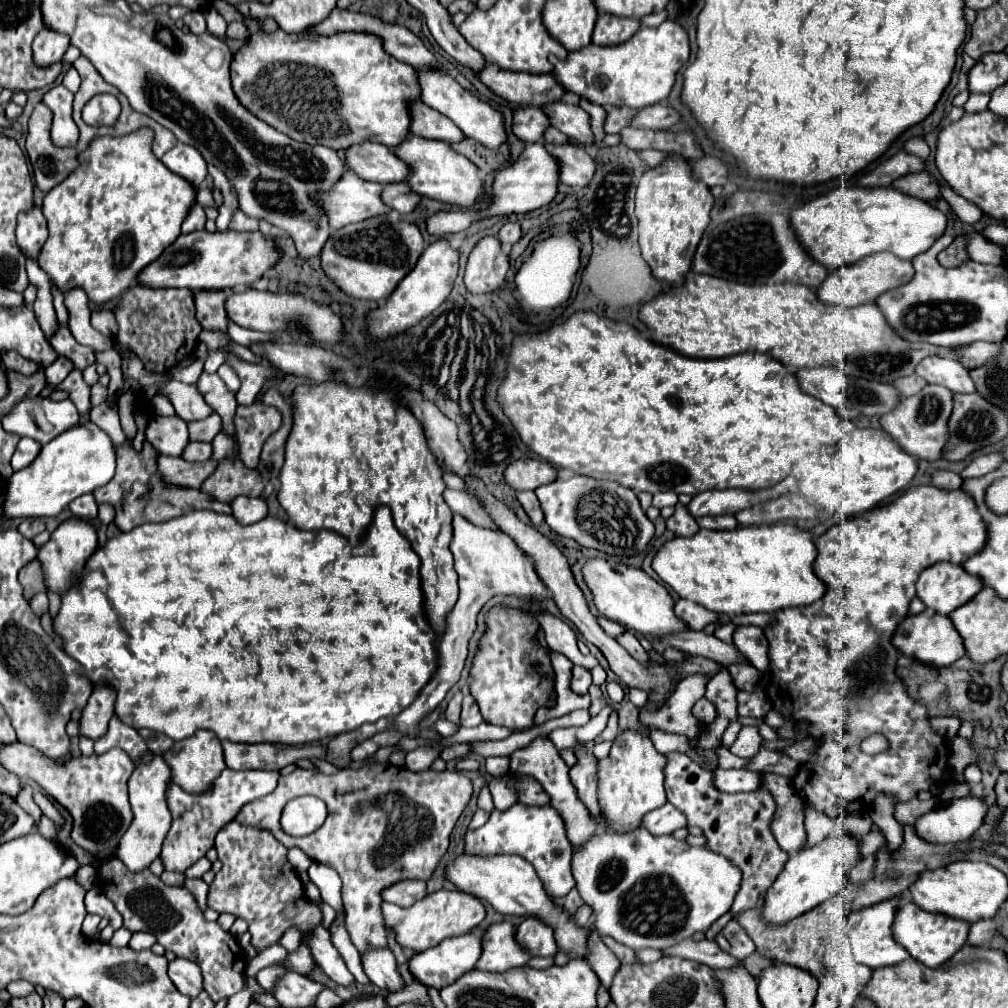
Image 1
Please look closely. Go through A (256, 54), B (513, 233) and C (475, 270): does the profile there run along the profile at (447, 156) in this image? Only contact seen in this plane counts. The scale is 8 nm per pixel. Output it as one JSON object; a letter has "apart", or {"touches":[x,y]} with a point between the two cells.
{"A":{"touches":[402,158]},"B":"apart","C":"apart"}

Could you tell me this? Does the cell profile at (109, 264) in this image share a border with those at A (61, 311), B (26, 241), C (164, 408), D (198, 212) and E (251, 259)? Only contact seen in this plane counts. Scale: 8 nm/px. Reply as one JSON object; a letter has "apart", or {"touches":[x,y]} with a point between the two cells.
{"A":{"touches":[57,287]},"B":{"touches":[48,233]},"C":"apart","D":{"touches":[186,218]},"E":{"touches":[157,256]}}

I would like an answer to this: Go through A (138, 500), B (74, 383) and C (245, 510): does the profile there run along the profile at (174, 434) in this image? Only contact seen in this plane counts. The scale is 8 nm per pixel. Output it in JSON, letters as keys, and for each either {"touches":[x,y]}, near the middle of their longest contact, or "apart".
{"A":{"touches":[153,446]},"B":"apart","C":"apart"}

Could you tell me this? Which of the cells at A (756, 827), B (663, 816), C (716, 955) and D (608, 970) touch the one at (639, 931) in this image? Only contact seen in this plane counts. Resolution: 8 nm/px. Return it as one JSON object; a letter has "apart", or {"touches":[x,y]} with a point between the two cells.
{"A":{"touches":[736,864]},"B":{"touches":[652,833]},"C":{"touches":[678,943]},"D":{"touches":[596,930]}}

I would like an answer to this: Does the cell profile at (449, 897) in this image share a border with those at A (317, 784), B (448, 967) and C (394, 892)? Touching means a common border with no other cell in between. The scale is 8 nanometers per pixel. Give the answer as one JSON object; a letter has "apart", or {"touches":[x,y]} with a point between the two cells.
{"A":{"touches":[383,915]},"B":{"touches":[448,938]},"C":{"touches":[404,906]}}

